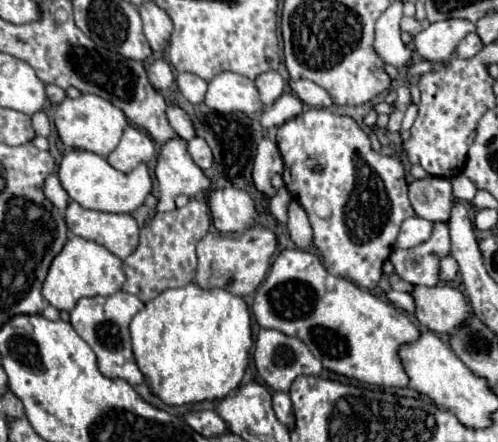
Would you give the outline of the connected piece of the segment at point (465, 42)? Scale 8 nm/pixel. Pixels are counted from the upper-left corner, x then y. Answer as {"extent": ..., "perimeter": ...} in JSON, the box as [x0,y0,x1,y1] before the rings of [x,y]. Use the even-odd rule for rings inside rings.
{"extent":[456,33,482,59],"perimeter":[[[468,33],[460,43],[458,43],[458,47],[456,47],[456,53],[458,53],[458,57],[462,57],[462,59],[470,59],[470,57],[474,57],[474,55],[478,55],[480,51],[482,51],[482,41],[480,41],[480,37],[476,35],[476,33]]]}

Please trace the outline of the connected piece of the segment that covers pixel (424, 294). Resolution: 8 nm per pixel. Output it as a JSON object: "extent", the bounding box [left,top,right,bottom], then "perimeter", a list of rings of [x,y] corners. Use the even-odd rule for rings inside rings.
{"extent":[416,285,472,333],"perimeter":[[[450,285],[416,287],[416,319],[434,333],[454,333],[468,321],[472,309],[464,295]]]}

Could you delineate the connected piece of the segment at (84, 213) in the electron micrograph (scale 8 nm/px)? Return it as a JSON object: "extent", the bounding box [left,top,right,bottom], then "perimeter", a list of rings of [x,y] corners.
{"extent":[64,201,138,259],"perimeter":[[[70,201],[64,219],[70,233],[106,247],[120,259],[134,253],[138,245],[138,225],[132,215],[90,211],[76,201]]]}

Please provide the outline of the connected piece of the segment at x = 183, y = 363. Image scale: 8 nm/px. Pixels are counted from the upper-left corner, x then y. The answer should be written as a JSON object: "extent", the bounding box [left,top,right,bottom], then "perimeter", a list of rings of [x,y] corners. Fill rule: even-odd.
{"extent":[130,283,252,405],"perimeter":[[[196,283],[186,287],[166,289],[156,299],[148,301],[130,323],[132,353],[144,373],[152,395],[166,405],[192,405],[202,401],[218,401],[238,389],[244,371],[248,367],[248,353],[252,347],[250,313],[242,297],[228,293],[226,289],[204,291]]]}

